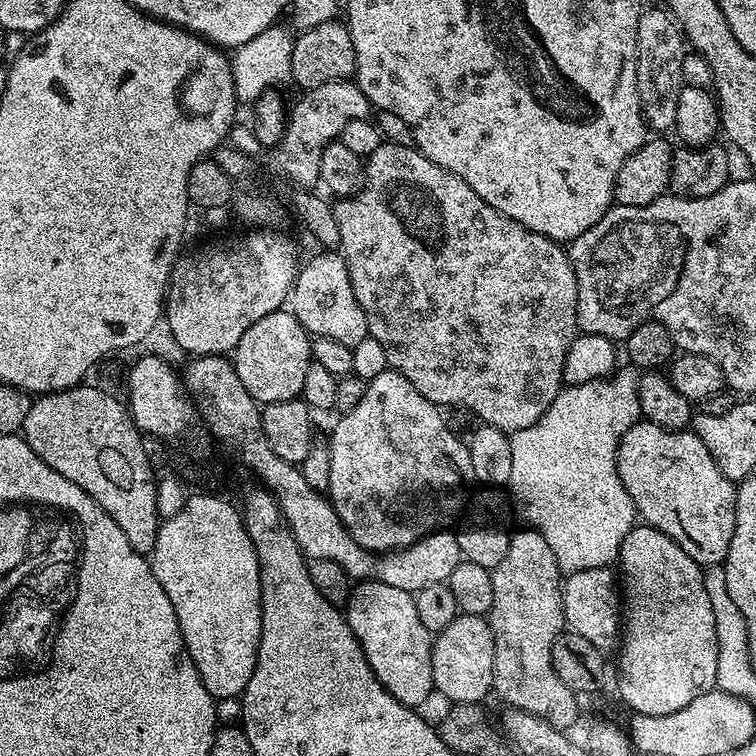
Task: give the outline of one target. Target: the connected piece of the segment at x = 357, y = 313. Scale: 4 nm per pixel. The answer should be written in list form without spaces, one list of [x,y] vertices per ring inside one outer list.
[[[336,250],[317,253],[299,265],[290,293],[291,314],[298,318],[309,337],[334,338],[334,342],[342,342],[342,346],[359,349],[359,344],[369,339],[368,323],[362,306],[358,306],[358,298],[354,298],[354,286],[343,255]]]

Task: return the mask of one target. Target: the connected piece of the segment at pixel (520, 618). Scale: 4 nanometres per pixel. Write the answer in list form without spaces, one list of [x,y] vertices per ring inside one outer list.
[[[525,527],[523,531],[512,532],[512,541],[502,562],[491,569],[494,602],[486,619],[494,638],[492,686],[507,707],[534,714],[550,726],[568,730],[580,716],[580,704],[576,701],[579,699],[554,674],[550,662],[554,638],[566,628],[560,597],[562,573],[554,550],[550,550],[550,542],[535,528]]]

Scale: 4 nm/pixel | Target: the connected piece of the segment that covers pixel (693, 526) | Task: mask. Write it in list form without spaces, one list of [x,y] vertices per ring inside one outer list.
[[[641,419],[621,438],[616,451],[616,469],[618,478],[622,478],[622,486],[626,486],[626,494],[634,502],[639,519],[647,527],[662,530],[694,562],[701,566],[723,565],[726,554],[730,550],[730,538],[734,538],[734,514],[736,513],[736,484],[710,458],[710,450],[702,446],[702,438],[698,438],[691,430],[673,430],[651,424]]]

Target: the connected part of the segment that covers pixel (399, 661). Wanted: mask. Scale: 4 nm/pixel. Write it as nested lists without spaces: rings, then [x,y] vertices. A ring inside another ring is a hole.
[[[377,580],[357,583],[348,594],[346,619],[350,630],[354,630],[358,642],[362,646],[364,656],[368,659],[368,665],[372,667],[384,689],[394,698],[398,698],[400,704],[407,704],[409,708],[419,709],[420,703],[434,692],[432,686],[432,641],[434,636],[433,633],[426,630],[426,626],[422,626],[422,621],[418,619],[415,595],[406,590],[398,590],[395,586],[386,586]]]

